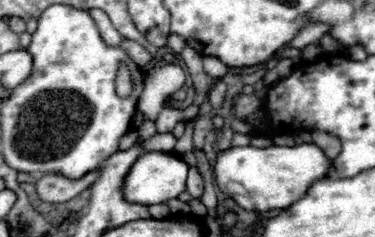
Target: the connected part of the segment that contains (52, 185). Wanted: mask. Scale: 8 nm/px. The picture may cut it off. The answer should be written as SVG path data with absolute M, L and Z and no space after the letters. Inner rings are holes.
M98 170L88 172L84 178L78 178L78 180L70 180L66 176L56 176L56 174L42 174L36 182L36 192L44 202L66 202L78 196L82 190L90 188L96 176L98 176Z

